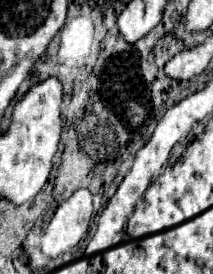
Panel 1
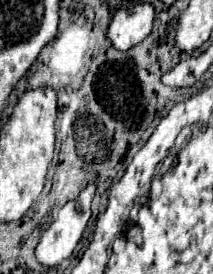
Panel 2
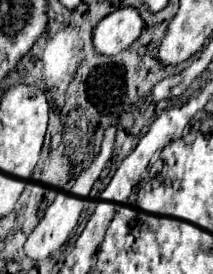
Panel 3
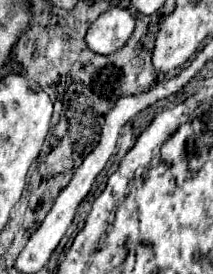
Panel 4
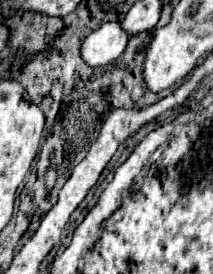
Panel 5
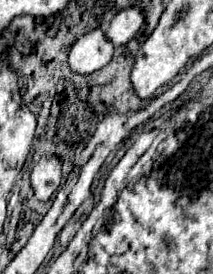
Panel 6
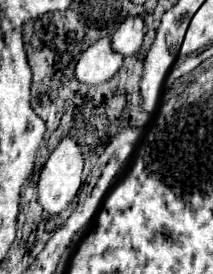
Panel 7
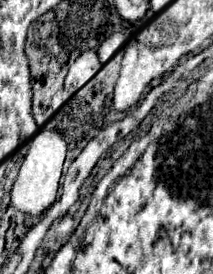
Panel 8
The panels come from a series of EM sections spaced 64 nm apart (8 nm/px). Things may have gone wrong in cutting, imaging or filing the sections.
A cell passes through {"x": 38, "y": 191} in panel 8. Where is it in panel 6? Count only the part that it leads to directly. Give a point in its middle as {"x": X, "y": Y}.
{"x": 46, "y": 178}

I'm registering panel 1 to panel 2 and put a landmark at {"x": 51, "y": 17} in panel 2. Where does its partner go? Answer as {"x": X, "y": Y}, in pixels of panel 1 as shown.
{"x": 53, "y": 12}

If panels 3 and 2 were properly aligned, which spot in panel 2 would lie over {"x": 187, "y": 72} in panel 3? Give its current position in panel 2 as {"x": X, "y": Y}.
{"x": 192, "y": 71}

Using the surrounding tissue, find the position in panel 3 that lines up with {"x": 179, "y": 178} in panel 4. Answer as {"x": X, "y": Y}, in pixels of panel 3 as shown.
{"x": 175, "y": 187}

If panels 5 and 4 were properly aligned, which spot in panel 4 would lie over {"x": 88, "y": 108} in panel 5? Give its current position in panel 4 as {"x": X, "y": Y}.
{"x": 87, "y": 102}

